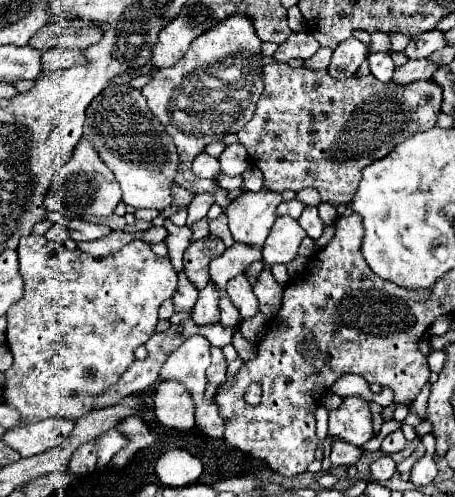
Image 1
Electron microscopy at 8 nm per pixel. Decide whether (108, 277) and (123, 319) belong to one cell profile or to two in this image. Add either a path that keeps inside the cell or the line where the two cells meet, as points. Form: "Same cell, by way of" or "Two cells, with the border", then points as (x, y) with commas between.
Same cell, by way of (122, 298)

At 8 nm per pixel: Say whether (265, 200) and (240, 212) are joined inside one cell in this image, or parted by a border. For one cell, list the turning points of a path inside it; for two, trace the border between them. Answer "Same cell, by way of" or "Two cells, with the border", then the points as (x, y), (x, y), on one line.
Same cell, by way of (252, 212)

